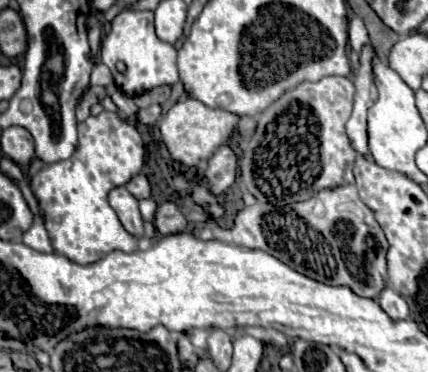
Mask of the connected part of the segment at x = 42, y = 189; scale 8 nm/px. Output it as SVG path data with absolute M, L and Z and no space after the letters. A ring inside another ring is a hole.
M102 112L100 116L90 116L88 120L78 124L78 148L74 150L74 154L68 160L46 164L32 176L30 182L44 212L44 222L48 218L48 234L58 254L64 254L66 258L78 264L92 264L112 250L134 252L138 248L138 238L132 238L132 234L124 230L116 212L108 204L108 192L116 186L126 184L130 176L134 176L134 172L142 170L142 164L144 164L144 142L134 122L120 120L116 112Z

